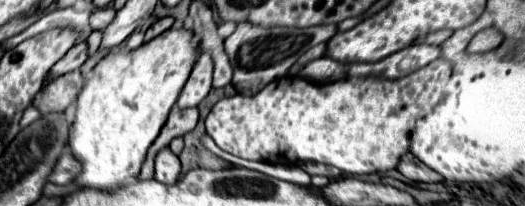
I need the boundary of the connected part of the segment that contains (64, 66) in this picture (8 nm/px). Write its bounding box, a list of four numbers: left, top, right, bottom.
[50,42,88,76]

